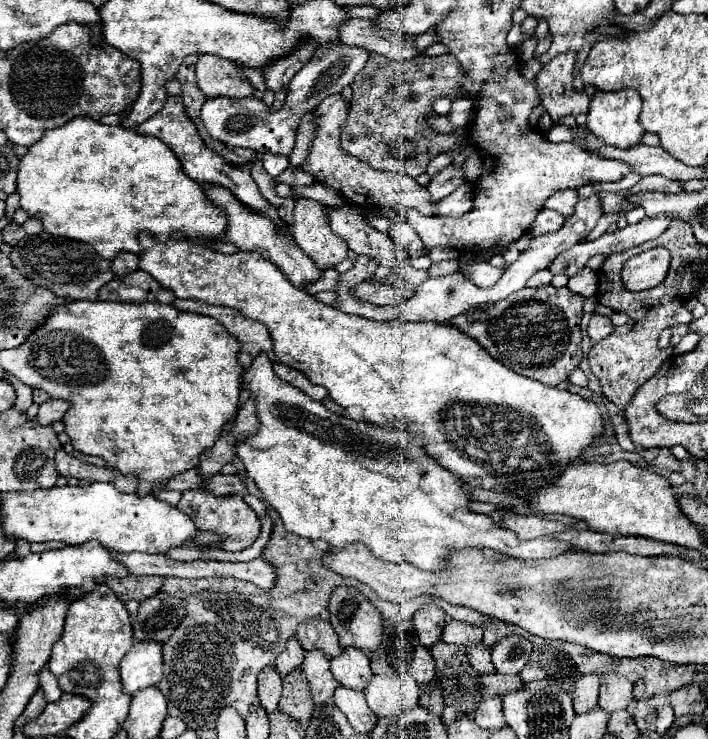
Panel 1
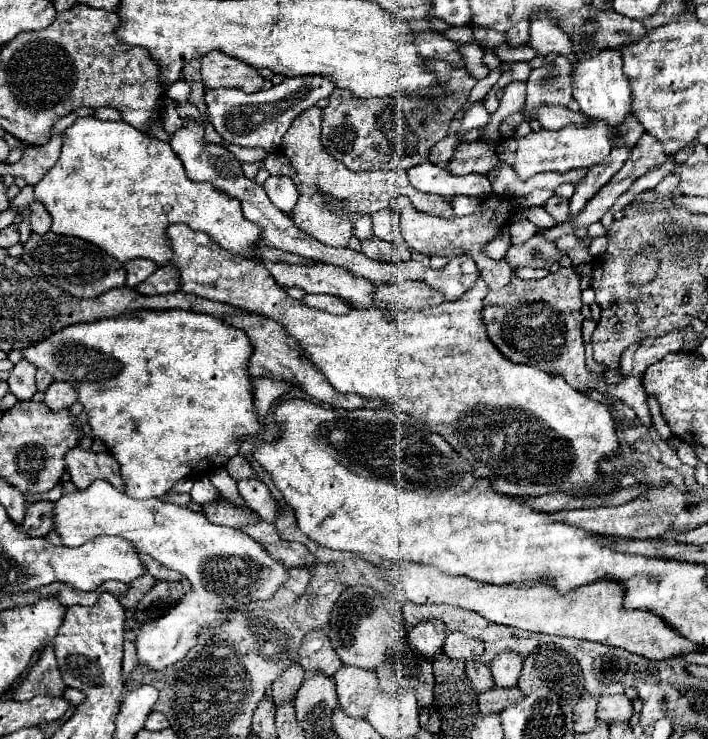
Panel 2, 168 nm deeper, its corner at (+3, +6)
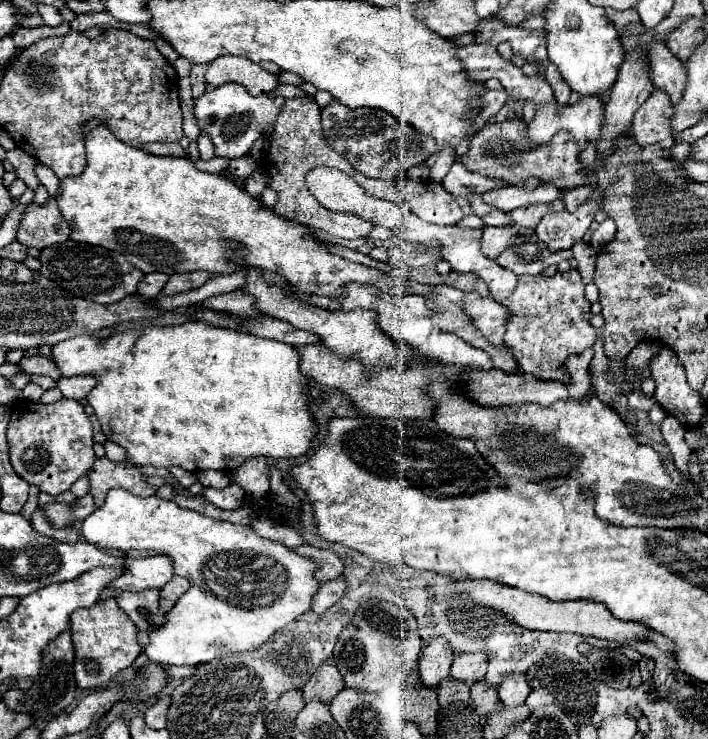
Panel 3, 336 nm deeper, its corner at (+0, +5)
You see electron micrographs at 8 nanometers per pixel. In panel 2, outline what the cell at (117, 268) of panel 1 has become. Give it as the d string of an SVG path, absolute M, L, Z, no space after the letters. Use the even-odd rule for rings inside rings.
M137 258L137 260L127 262L125 268L127 268L127 286L135 288L157 270L157 264L149 262L149 260L143 260L143 258Z

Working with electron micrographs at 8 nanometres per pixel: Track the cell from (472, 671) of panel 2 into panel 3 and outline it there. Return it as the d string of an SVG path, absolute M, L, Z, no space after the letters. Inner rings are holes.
M480 679L480 683L472 683L470 697L472 697L478 713L482 713L482 715L488 715L496 709L502 709L502 703L498 699L498 689L488 685L484 679Z

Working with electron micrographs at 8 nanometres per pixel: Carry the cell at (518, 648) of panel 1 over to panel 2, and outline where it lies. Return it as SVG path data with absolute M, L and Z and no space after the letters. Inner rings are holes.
M503 652L499 658L495 658L495 662L491 664L491 672L493 672L493 682L497 688L513 688L517 686L519 674L521 674L521 656L513 654L513 652Z

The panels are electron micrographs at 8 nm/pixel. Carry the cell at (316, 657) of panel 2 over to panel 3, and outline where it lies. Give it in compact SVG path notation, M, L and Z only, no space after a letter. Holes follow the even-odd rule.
M322 663L316 669L316 675L312 675L312 679L308 681L308 685L302 691L304 691L306 701L318 697L324 703L328 703L342 687L344 687L344 679L338 673L338 669L332 663Z

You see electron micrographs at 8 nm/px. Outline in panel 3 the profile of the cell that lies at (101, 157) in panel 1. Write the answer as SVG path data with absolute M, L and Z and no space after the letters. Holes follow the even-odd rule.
M98 125L90 133L86 133L86 167L80 175L60 179L60 189L56 195L58 207L66 223L70 223L72 233L70 239L78 243L92 243L110 251L120 251L126 255L128 263L138 267L142 273L162 271L166 275L172 273L188 273L188 271L208 271L228 275L234 273L234 263L230 263L226 253L226 241L238 241L248 247L246 263L250 267L258 267L264 271L274 271L282 275L288 283L296 285L302 293L316 295L332 295L340 297L342 287L346 283L370 283L378 289L392 291L396 281L390 275L364 267L360 263L352 263L342 259L340 255L330 253L324 245L316 243L306 227L294 221L286 221L274 211L262 207L256 197L248 195L244 189L236 187L228 179L212 173L198 171L192 161L184 157L156 157L142 149L122 143L110 133L110 127Z

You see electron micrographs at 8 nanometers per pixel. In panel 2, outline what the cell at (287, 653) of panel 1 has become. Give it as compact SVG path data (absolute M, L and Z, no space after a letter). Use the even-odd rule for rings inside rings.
M299 664L289 666L289 670L285 670L285 674L277 678L277 682L273 682L271 702L275 704L275 708L285 704L287 700L293 700L303 682L305 682L305 670L301 670Z

